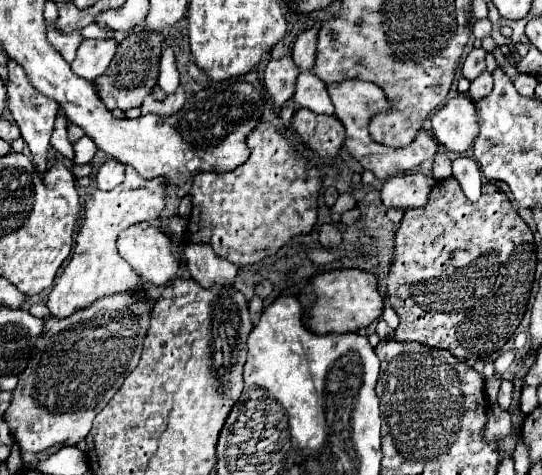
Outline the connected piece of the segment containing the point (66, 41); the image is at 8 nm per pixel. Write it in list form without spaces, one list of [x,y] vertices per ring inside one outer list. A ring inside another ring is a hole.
[[[50,25],[50,27],[48,27],[48,41],[54,45],[54,49],[60,51],[60,55],[62,55],[68,63],[72,63],[74,57],[76,57],[76,49],[78,49],[78,45],[80,45],[80,41],[82,41],[82,35],[80,35],[80,31],[72,31],[72,33],[64,35],[64,33],[60,33],[54,25]]]

